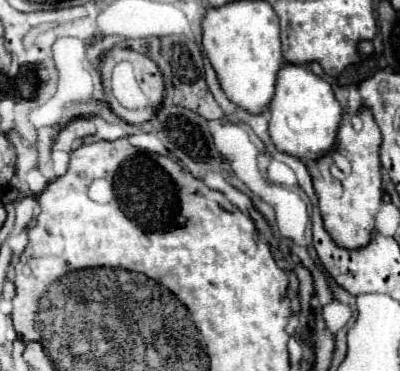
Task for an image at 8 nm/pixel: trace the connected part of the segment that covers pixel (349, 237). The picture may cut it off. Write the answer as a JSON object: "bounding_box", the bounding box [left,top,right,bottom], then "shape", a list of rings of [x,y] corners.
{"bounding_box":[313,105,383,249],"shape":[[[363,105],[363,107],[359,107],[357,115],[363,123],[363,127],[359,131],[355,131],[355,127],[351,123],[353,115],[343,113],[341,125],[337,131],[337,143],[335,143],[335,149],[351,161],[351,165],[353,165],[351,175],[341,179],[341,181],[335,179],[329,173],[329,153],[327,153],[327,155],[317,159],[319,171],[317,171],[317,177],[313,177],[313,187],[315,187],[317,197],[319,197],[319,209],[323,215],[325,229],[337,245],[347,247],[347,249],[359,249],[359,247],[369,243],[371,231],[375,227],[375,213],[379,211],[381,195],[383,195],[381,161],[379,161],[379,149],[381,149],[383,137],[381,137],[381,131],[379,131],[375,119],[371,117],[371,109],[367,109]]]}

